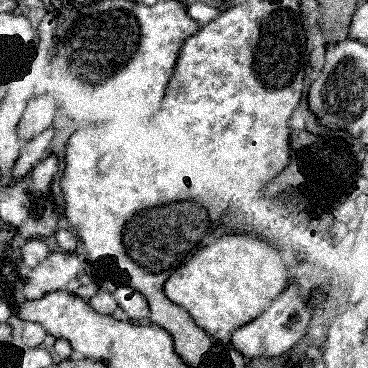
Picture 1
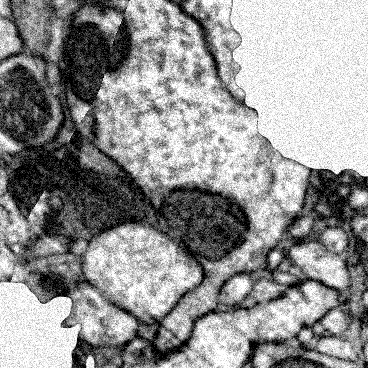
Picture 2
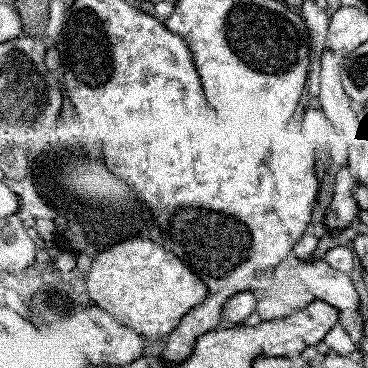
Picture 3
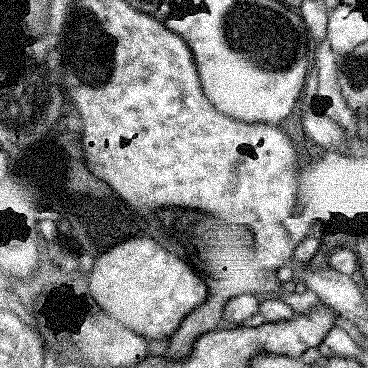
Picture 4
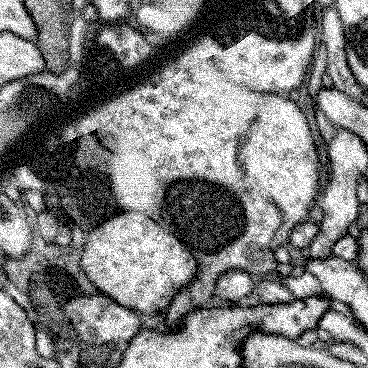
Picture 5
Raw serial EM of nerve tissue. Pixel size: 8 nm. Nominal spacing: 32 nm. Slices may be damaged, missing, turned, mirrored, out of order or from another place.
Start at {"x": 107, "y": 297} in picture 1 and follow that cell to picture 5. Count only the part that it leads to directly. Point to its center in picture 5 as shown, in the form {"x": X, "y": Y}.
{"x": 273, "y": 293}

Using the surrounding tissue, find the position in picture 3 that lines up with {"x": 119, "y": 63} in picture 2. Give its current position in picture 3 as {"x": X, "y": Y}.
{"x": 103, "y": 80}

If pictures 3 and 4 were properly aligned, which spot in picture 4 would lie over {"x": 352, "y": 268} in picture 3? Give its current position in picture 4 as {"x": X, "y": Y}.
{"x": 354, "y": 270}

